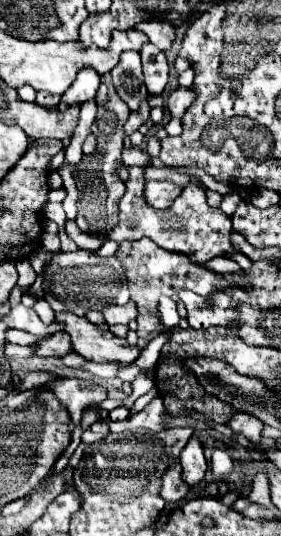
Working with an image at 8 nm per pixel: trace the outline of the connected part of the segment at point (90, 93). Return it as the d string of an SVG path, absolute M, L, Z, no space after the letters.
M84 68L78 72L74 86L70 86L70 90L66 90L66 94L62 96L62 102L58 104L60 110L66 110L74 104L82 104L88 100L94 100L94 94L100 86L100 74L92 68Z

